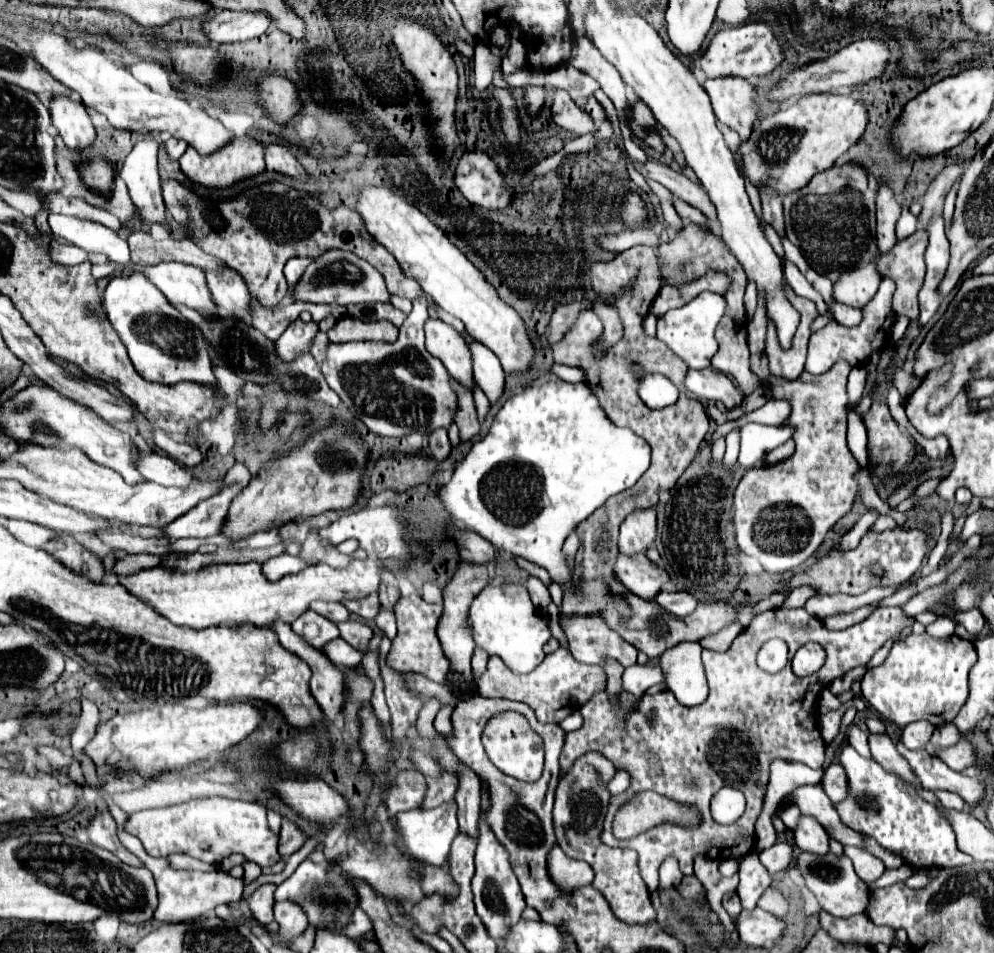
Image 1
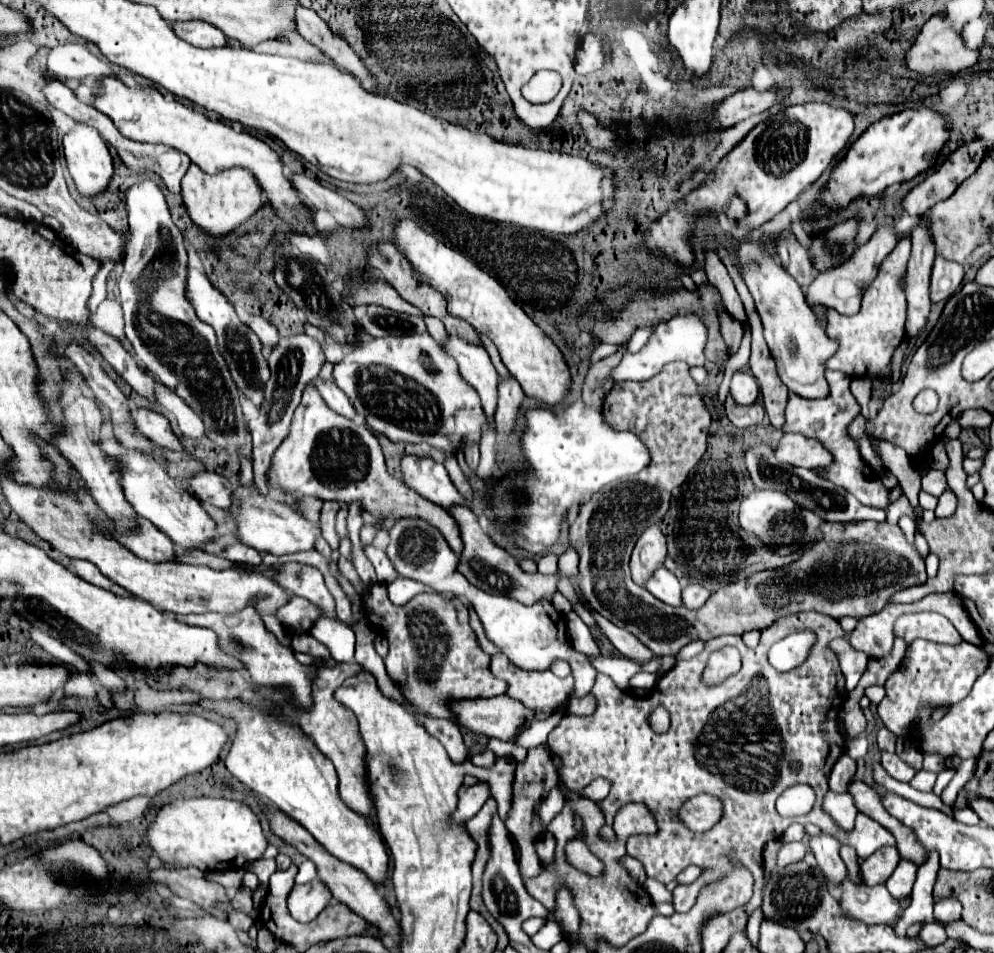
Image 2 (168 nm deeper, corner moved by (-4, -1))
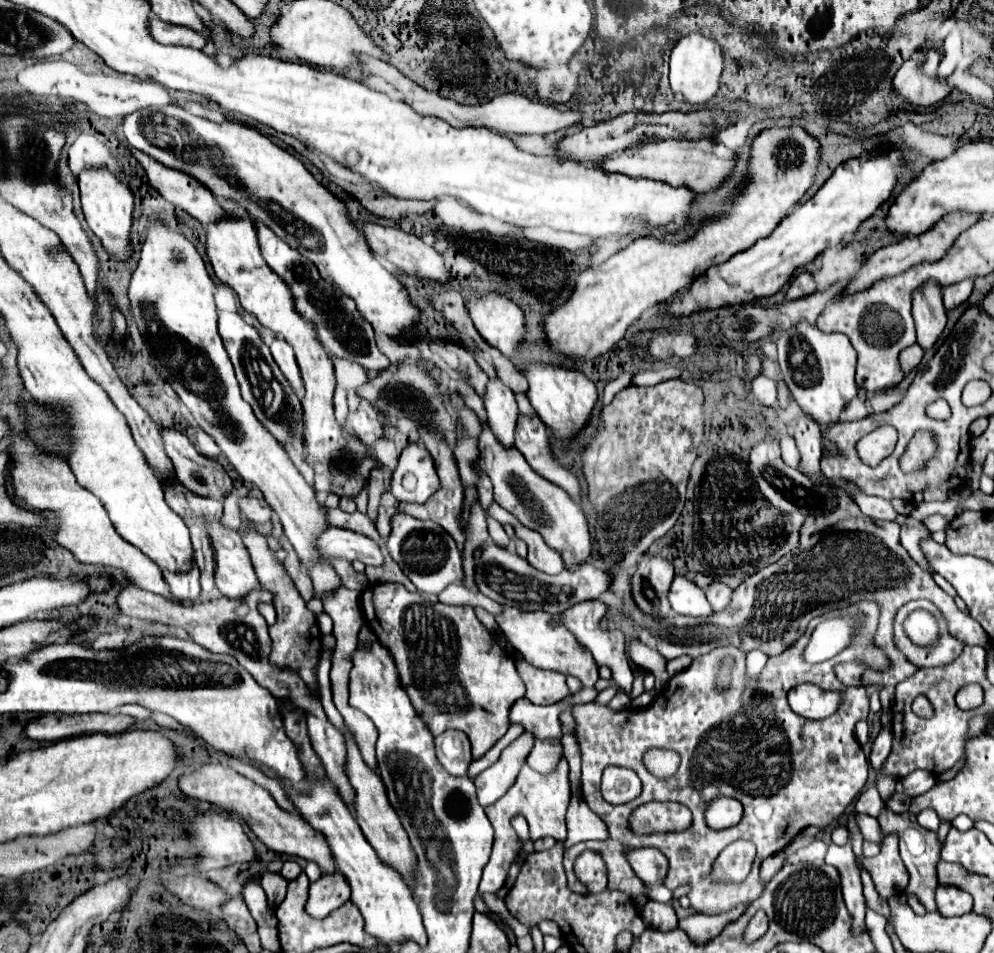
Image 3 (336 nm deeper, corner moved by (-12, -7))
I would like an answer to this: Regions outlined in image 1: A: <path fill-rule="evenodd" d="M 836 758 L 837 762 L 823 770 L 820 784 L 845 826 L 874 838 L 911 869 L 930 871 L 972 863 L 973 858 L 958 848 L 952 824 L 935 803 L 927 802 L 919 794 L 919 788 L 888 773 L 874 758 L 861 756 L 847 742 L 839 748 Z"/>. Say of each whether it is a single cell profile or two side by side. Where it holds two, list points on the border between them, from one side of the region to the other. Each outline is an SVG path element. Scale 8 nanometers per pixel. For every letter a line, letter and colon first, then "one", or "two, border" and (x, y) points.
A: two, border (837, 761), (844, 770), (847, 790), (846, 795), (834, 803)

